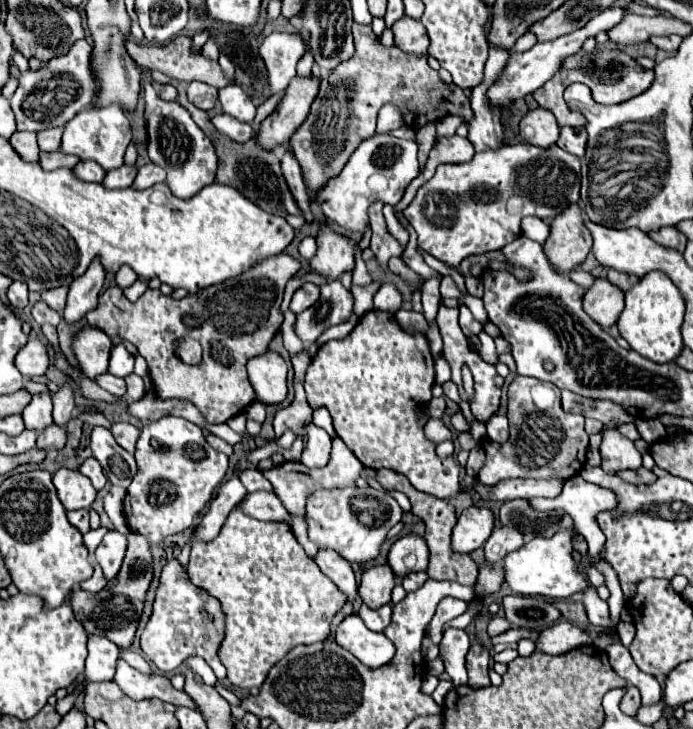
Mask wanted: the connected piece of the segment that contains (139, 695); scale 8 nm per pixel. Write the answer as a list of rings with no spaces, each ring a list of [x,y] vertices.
[[[119,658],[119,662],[117,662],[117,672],[115,672],[113,680],[119,680],[119,684],[125,684],[125,688],[129,688],[129,692],[135,692],[135,700],[159,698],[159,700],[171,702],[175,706],[181,704],[181,706],[195,708],[191,698],[187,698],[185,692],[175,690],[165,674],[145,676],[141,672],[137,672],[135,668],[131,668],[123,658]]]

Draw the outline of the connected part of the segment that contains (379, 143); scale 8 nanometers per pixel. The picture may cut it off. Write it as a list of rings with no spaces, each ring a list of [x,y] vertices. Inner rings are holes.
[[[375,134],[359,144],[359,148],[351,154],[349,162],[343,166],[341,174],[329,178],[315,194],[315,202],[323,214],[341,226],[347,232],[365,234],[369,228],[369,206],[383,198],[385,204],[397,204],[403,198],[407,184],[419,174],[417,164],[417,144],[413,140],[401,140],[389,134]]]

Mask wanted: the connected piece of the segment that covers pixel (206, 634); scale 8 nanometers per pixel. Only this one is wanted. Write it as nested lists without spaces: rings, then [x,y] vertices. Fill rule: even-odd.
[[[169,560],[159,576],[151,618],[141,634],[141,650],[164,673],[179,668],[191,656],[201,656],[213,668],[219,680],[225,678],[225,666],[219,662],[219,646],[225,634],[225,614],[221,602],[207,590],[195,586],[179,560]]]

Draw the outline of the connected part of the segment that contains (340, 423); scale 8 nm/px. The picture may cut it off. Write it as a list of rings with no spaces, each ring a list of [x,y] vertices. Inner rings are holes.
[[[371,310],[363,320],[357,322],[349,336],[341,340],[329,340],[319,348],[305,376],[305,392],[307,402],[313,408],[325,406],[331,412],[337,436],[347,444],[349,450],[353,450],[363,466],[373,470],[391,468],[405,474],[417,490],[449,500],[459,496],[459,464],[453,458],[435,458],[435,444],[423,434],[427,418],[417,410],[419,404],[431,400],[433,382],[435,370],[427,338],[423,334],[403,332],[391,312]]]

